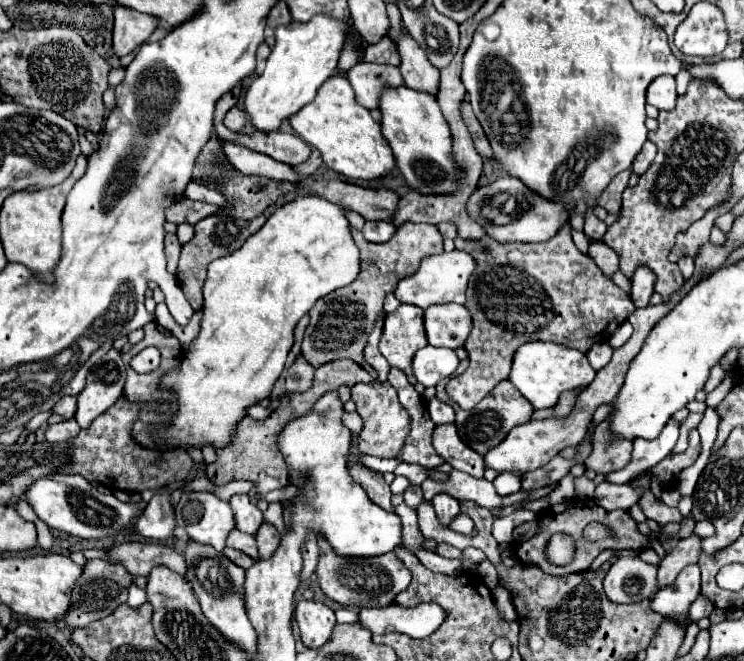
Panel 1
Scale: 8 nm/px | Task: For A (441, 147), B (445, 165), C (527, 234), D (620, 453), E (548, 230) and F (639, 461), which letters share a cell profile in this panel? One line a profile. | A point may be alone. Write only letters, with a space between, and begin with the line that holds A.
A B
C E
D
F

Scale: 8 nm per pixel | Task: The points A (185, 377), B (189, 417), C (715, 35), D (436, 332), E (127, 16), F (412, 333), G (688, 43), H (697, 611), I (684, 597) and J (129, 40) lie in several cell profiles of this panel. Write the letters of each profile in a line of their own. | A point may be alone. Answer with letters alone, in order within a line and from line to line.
A B
C G
D
E J
F
H
I

